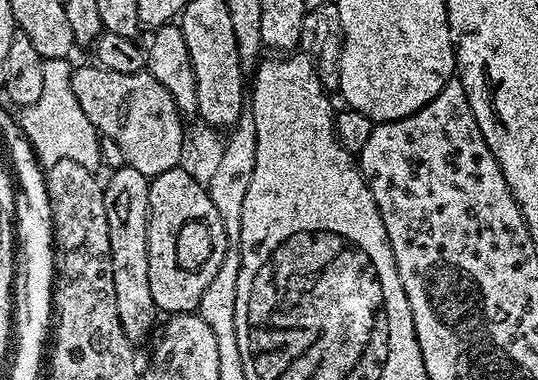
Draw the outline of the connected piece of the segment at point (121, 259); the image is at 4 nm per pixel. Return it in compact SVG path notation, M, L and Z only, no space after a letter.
M124 164L119 169L113 170L109 174L110 179L105 182L104 200L106 201L106 217L109 226L109 240L110 240L110 259L113 266L113 280L114 280L114 297L118 297L118 321L122 321L122 329L126 333L126 337L134 345L140 345L140 342L147 337L152 331L152 326L156 323L156 315L158 316L158 308L154 305L154 297L150 297L150 277L149 277L149 247L148 247L148 211L149 211L149 176L139 173L138 169L134 169L128 164Z

